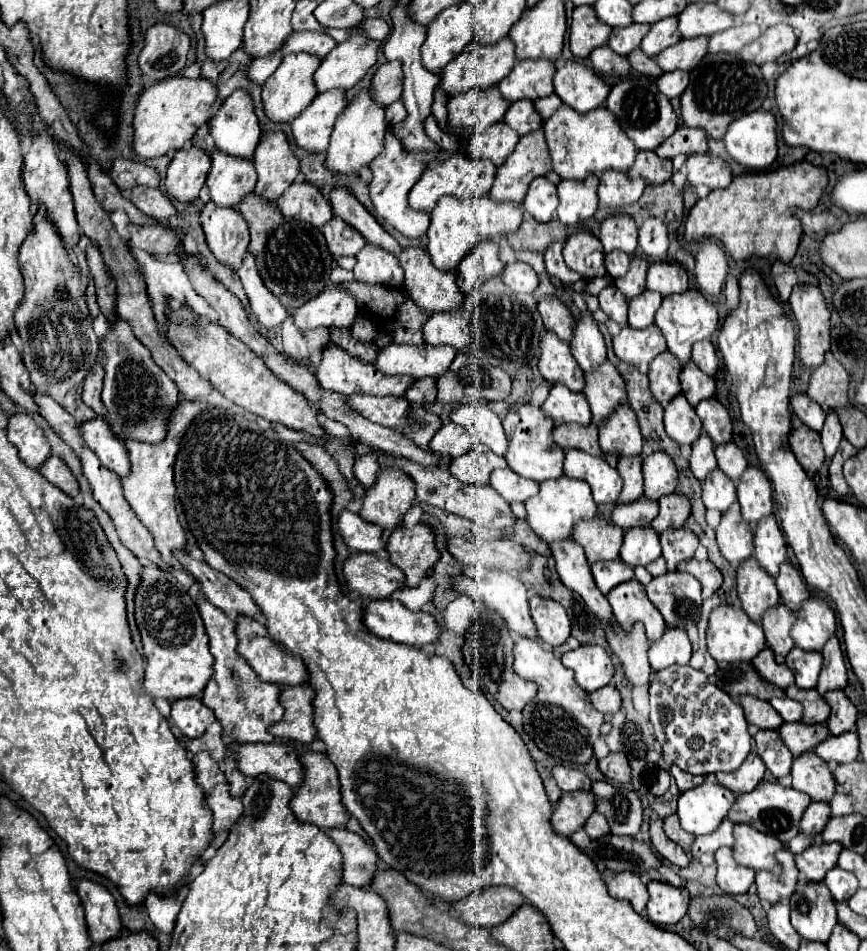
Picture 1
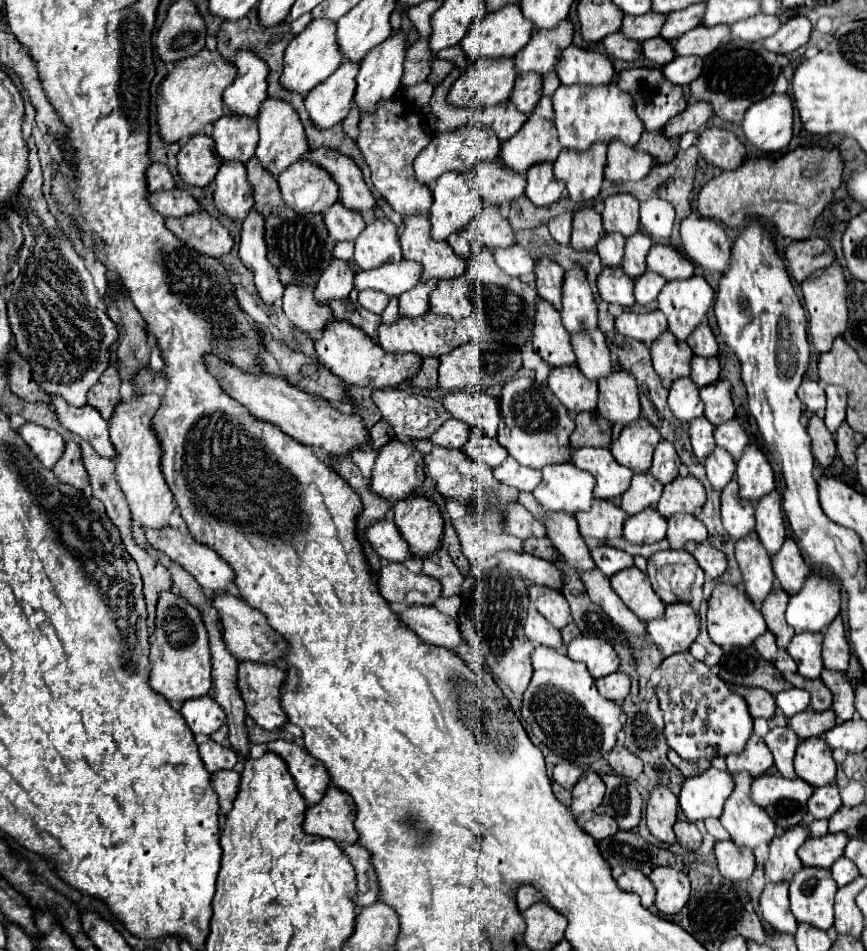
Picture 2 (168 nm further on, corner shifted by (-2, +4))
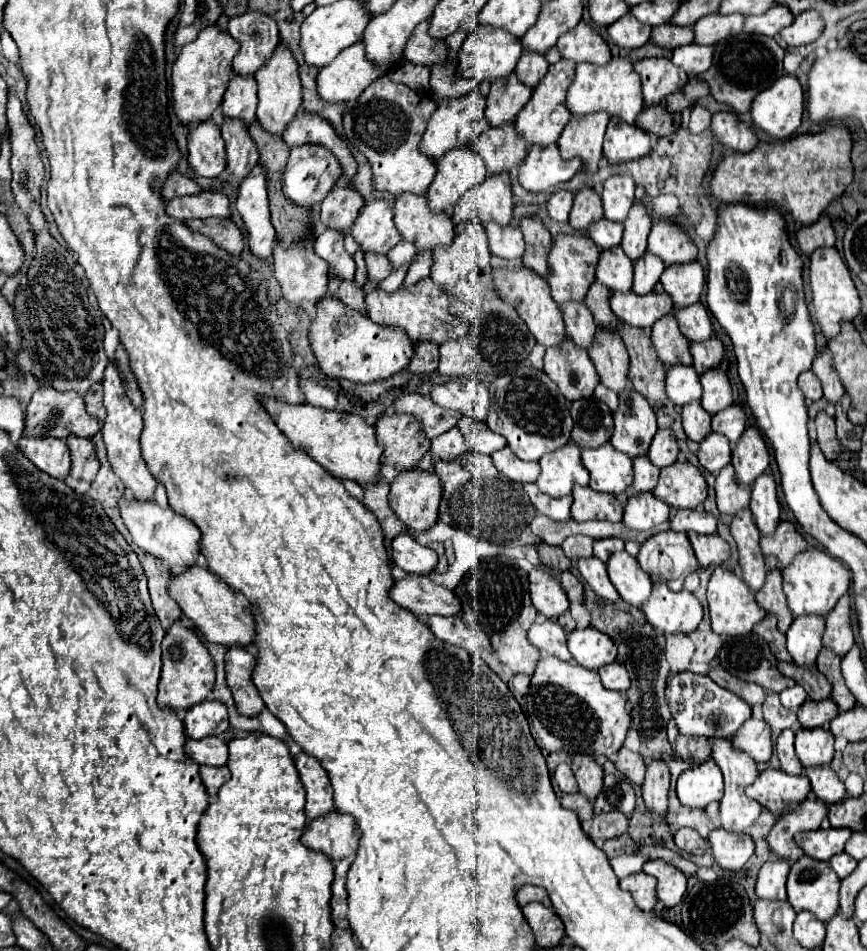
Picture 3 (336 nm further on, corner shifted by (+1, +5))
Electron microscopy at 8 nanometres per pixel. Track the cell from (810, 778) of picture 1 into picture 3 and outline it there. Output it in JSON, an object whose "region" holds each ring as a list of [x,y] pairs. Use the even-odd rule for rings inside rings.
{"region":[[[827,728],[797,730],[795,752],[803,768],[829,766],[833,760],[833,734]]]}

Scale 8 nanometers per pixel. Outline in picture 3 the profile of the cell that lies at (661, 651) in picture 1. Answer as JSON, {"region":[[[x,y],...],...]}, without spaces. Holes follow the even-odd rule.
{"region":[[[653,584],[653,594],[643,606],[647,622],[663,634],[691,634],[703,618],[699,600],[687,592],[671,592],[665,584]]]}

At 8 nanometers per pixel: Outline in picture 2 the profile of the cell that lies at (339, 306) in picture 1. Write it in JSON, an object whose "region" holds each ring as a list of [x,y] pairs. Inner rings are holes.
{"region":[[[334,257],[324,275],[320,275],[314,295],[318,301],[330,303],[332,299],[346,299],[352,287],[354,287],[354,271],[350,267],[350,261]]]}

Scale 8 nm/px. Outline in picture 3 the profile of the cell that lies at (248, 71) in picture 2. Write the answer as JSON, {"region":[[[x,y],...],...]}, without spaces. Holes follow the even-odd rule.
{"region":[[[245,12],[229,20],[229,34],[239,42],[239,54],[233,58],[233,74],[251,78],[265,66],[279,44],[277,24],[261,12]]]}

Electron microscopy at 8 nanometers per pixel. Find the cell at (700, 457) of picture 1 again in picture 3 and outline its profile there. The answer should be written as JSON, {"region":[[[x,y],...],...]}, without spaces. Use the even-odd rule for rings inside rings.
{"region":[[[689,402],[683,406],[683,430],[691,442],[701,442],[711,434],[711,416],[701,408],[699,402]]]}

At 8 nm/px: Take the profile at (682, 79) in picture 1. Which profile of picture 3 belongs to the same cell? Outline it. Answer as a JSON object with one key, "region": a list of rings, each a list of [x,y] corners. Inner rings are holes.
{"region":[[[689,44],[689,46],[681,46],[673,52],[671,62],[679,68],[685,70],[685,74],[695,76],[705,72],[711,66],[711,56],[713,56],[713,48],[711,46],[697,46],[697,44]]]}

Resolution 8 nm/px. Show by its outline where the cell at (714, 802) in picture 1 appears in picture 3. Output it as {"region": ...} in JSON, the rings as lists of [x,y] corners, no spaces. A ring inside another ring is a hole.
{"region":[[[713,760],[685,770],[677,780],[677,796],[683,806],[703,810],[711,802],[719,802],[723,794],[721,770]]]}

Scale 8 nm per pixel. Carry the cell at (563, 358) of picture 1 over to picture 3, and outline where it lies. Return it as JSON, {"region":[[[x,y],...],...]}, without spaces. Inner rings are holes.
{"region":[[[517,268],[517,270],[493,270],[493,282],[501,294],[501,298],[505,302],[509,302],[509,306],[513,306],[517,310],[517,314],[523,318],[523,322],[529,326],[529,332],[535,336],[537,344],[551,348],[551,346],[559,346],[565,340],[565,324],[563,324],[563,314],[561,308],[553,302],[551,294],[549,294],[549,284],[545,278],[541,278],[539,274],[527,270],[527,268]]]}

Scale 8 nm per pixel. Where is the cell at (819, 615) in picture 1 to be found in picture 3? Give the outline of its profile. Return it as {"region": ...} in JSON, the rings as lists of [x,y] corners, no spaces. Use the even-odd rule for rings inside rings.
{"region":[[[807,548],[805,552],[801,552],[793,560],[793,564],[787,570],[783,570],[783,590],[793,618],[801,614],[827,616],[835,608],[839,598],[849,590],[849,580],[851,580],[851,572],[829,554],[817,548]]]}

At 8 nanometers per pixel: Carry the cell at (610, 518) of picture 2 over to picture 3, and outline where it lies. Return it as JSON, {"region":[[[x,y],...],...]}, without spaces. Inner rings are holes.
{"region":[[[589,486],[573,488],[573,506],[571,516],[577,522],[585,520],[607,520],[607,522],[621,522],[623,520],[623,506],[613,494],[595,492]]]}

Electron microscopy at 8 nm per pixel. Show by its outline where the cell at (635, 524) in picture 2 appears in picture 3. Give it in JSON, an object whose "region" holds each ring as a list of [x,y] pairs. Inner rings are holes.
{"region":[[[651,492],[631,496],[623,514],[623,524],[633,530],[649,530],[667,520],[669,520],[669,506],[657,500]]]}

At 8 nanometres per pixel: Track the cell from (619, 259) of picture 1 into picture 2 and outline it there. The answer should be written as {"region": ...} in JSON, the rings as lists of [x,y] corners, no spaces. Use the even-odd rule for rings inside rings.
{"region":[[[606,233],[600,243],[596,245],[596,251],[602,259],[604,265],[608,267],[614,267],[614,265],[620,265],[622,263],[622,257],[624,257],[624,237],[620,233]]]}

